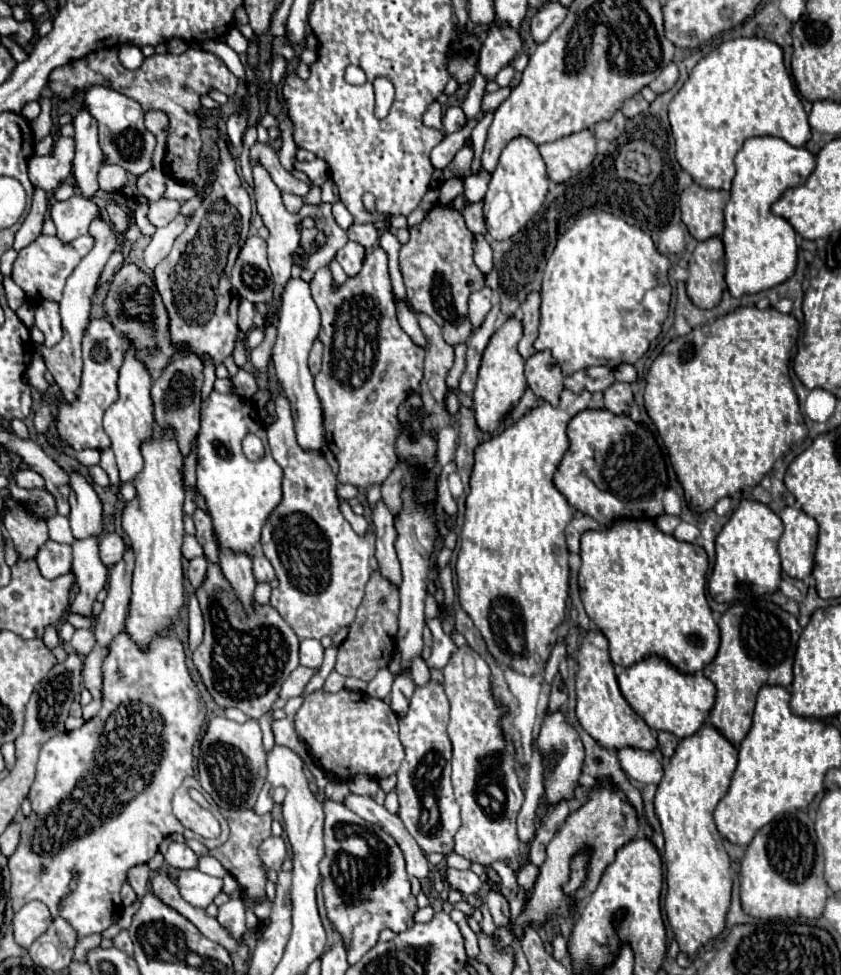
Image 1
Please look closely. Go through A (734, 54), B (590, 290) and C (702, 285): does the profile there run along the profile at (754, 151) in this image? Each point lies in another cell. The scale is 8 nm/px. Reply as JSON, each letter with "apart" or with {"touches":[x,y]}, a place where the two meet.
{"A":{"touches":[759,136]},"B":"apart","C":{"touches":[724,261]}}

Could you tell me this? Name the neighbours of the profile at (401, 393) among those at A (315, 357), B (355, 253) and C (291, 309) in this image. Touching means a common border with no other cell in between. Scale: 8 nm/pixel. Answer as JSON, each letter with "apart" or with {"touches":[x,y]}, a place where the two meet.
{"A":{"touches":[321,357]},"B":{"touches":[361,266]},"C":{"touches":[321,408]}}

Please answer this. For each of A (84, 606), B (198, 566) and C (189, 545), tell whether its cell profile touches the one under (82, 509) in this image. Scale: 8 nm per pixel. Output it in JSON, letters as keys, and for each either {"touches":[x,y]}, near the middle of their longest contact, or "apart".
{"A":{"touches":[87,537]},"B":"apart","C":"apart"}

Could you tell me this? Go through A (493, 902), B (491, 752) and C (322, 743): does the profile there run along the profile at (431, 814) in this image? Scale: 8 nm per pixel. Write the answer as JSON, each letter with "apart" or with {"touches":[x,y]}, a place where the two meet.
{"A":"apart","B":{"touches":[450,765]},"C":{"touches":[401,744]}}

